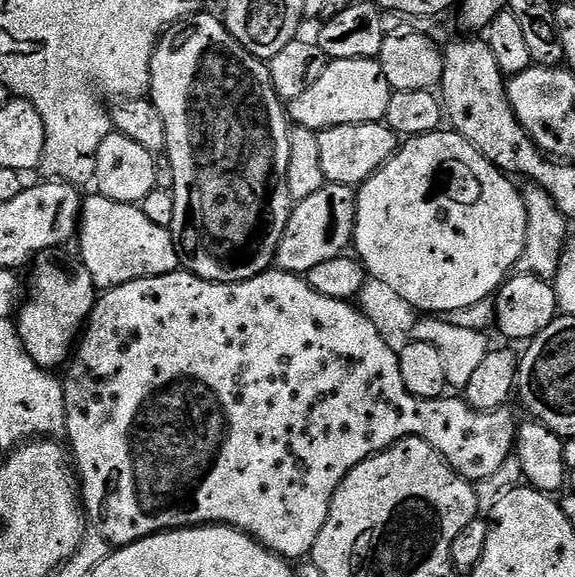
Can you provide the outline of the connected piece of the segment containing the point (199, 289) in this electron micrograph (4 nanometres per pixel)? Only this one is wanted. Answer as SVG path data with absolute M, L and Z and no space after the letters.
M277 267L231 285L205 281L195 273L175 271L136 279L105 290L94 302L90 320L86 322L65 370L67 373L62 387L66 408L64 437L70 440L68 449L80 478L80 496L93 532L103 537L111 547L121 547L157 533L168 533L171 529L229 525L247 533L283 559L306 559L314 552L316 535L320 535L320 527L324 527L324 519L328 519L330 504L342 480L351 469L389 449L404 437L423 437L465 481L483 482L500 470L516 449L516 420L510 414L511 410L494 409L485 413L474 409L458 395L443 395L436 399L414 397L405 389L397 350L384 340L375 318L365 317L354 307L351 302L320 295L308 284L305 276L284 273Z

